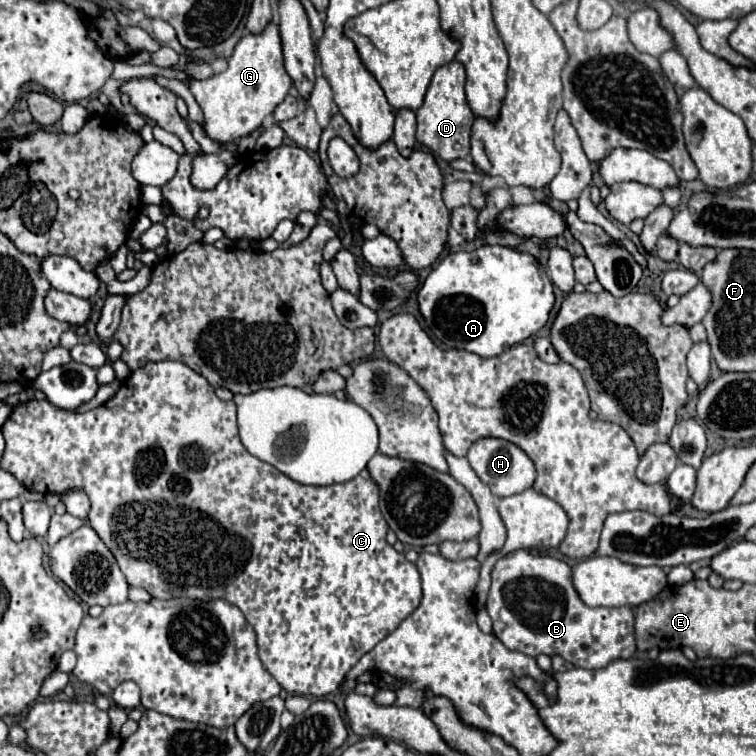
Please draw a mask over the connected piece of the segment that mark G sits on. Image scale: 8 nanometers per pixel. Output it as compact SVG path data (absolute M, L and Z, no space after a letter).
M269 23L261 33L247 33L241 37L241 41L235 45L235 51L229 59L227 71L209 77L209 79L193 79L185 71L174 68L161 68L152 64L139 66L130 65L127 61L114 63L113 77L117 80L129 80L132 78L152 77L161 75L171 79L183 81L189 91L193 93L195 101L199 103L205 125L203 129L209 133L211 139L219 143L233 143L249 133L253 133L261 121L273 113L277 103L285 99L289 93L293 81L287 75L283 67L283 53L281 53L281 39L279 39L279 27L275 23Z

